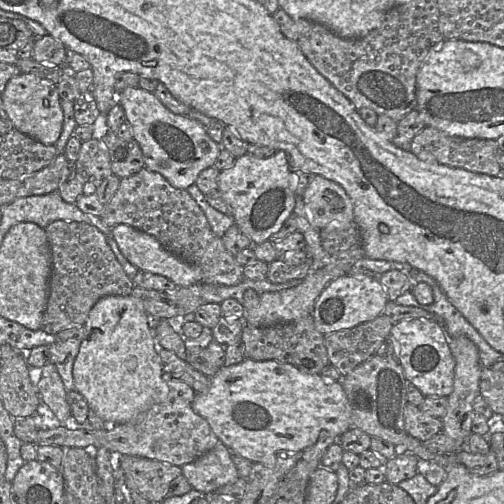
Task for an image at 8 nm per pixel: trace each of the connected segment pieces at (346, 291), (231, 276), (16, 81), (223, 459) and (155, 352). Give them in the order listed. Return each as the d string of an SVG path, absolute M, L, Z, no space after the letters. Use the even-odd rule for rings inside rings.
M344 275L333 280L323 290L315 302L311 316L317 330L326 335L375 319L382 314L388 302L387 293L379 279Z
M143 167L136 174L122 178L118 190L104 205L101 219L110 228L118 224L127 224L153 236L168 252L198 268L202 273L201 283L232 286L244 279L242 266L237 264L233 255L225 249L221 238L213 233L204 213L193 198L185 189L173 187L158 172Z
M20 73L8 81L1 98L8 117L20 132L45 145L55 145L61 135L64 114L54 83L32 73Z
M222 443L181 469L181 475L188 480L192 489L204 495L213 494L240 478L232 452Z
M107 296L91 309L84 323L85 336L73 364L76 390L87 400L90 409L108 425L120 425L134 419L153 405L164 402L169 387L163 375L160 351L164 349L156 340L154 320L144 311L142 304L132 296Z

